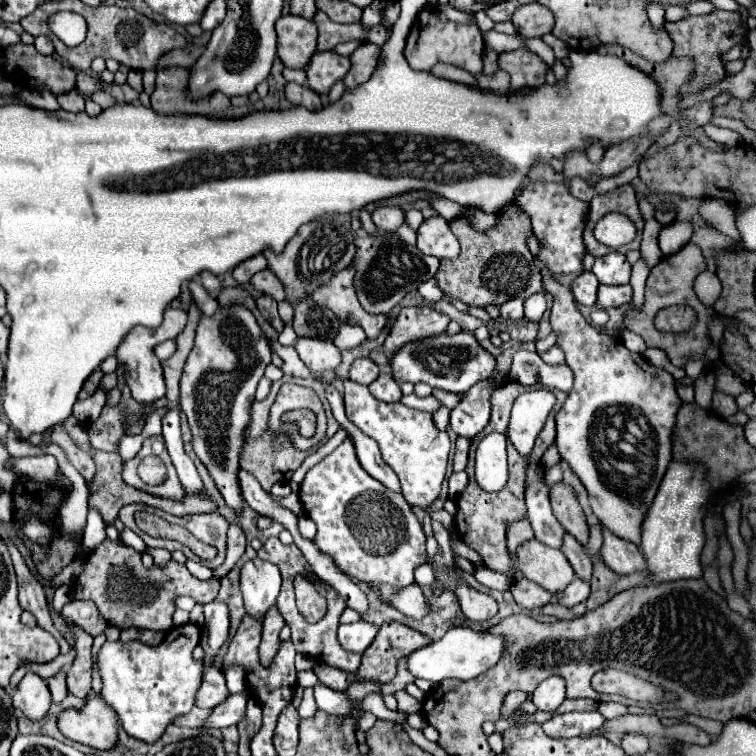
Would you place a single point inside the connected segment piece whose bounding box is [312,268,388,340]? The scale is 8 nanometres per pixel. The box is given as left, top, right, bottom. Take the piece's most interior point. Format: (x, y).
(339, 296)

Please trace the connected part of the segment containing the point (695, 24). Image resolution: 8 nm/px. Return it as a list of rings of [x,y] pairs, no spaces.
[[[714,10],[710,14],[704,14],[704,16],[686,16],[678,22],[668,22],[666,24],[666,30],[670,32],[672,40],[674,40],[674,50],[672,54],[676,56],[692,56],[694,62],[696,62],[696,76],[694,80],[682,88],[682,94],[696,94],[712,84],[718,84],[726,72],[722,68],[722,62],[720,62],[720,56],[734,48],[736,44],[744,42],[746,40],[746,32],[748,32],[748,26],[744,24],[742,20],[742,14],[740,12],[726,12],[726,10]]]

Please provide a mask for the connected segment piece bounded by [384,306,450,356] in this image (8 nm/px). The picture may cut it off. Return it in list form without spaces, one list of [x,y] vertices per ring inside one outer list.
[[[420,306],[420,308],[404,308],[396,322],[392,324],[392,330],[384,342],[384,352],[392,356],[392,352],[398,352],[404,344],[410,344],[410,340],[424,340],[428,336],[440,336],[446,332],[450,318],[442,312],[436,312],[434,308]]]

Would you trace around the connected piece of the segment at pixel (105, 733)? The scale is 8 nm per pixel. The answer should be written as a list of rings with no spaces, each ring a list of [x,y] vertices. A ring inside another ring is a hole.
[[[86,700],[84,708],[68,708],[58,716],[60,732],[80,744],[96,750],[110,750],[116,744],[116,712],[102,700]]]

